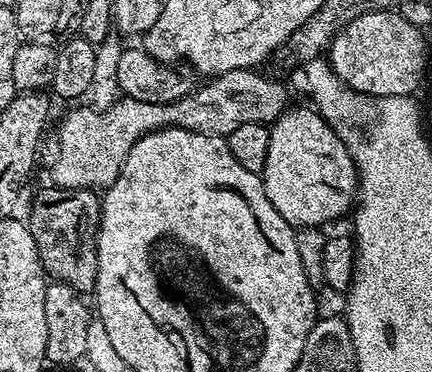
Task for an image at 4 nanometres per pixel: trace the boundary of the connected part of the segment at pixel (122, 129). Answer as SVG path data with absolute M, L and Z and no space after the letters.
M256 68L227 71L222 77L206 80L186 97L171 103L143 103L122 96L106 109L73 109L61 121L61 158L53 165L52 184L59 189L104 191L123 171L131 147L143 135L156 129L190 129L216 137L229 138L231 131L247 123L260 125L276 121L290 104L289 93L277 81L257 73Z

